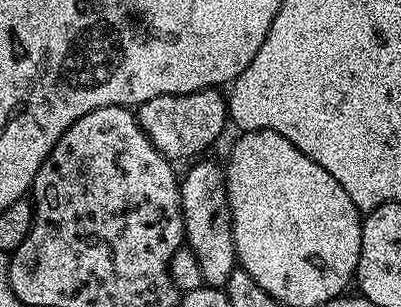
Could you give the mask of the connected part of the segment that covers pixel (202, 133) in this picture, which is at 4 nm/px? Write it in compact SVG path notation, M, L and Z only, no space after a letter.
M203 88L190 94L162 94L139 105L135 114L150 142L154 142L156 149L173 162L191 161L207 153L204 151L223 134L224 127L230 124L228 102L220 88Z

